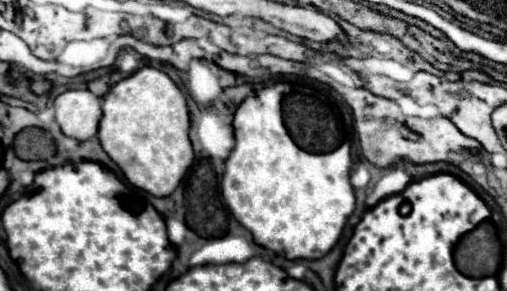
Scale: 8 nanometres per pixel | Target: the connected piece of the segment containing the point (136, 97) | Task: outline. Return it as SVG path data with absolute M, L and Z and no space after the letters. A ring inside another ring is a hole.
M143 67L119 81L103 97L99 141L131 185L155 197L169 197L193 165L189 109L181 89L163 71L153 67Z

